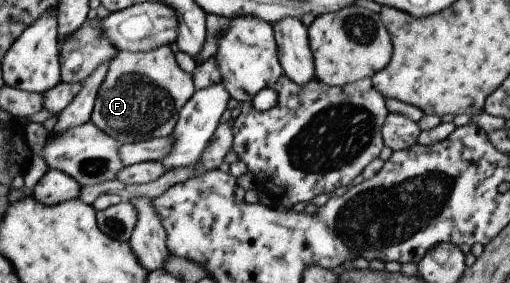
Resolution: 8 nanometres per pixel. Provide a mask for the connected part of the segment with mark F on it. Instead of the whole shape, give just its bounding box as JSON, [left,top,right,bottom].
[90,45,194,145]

